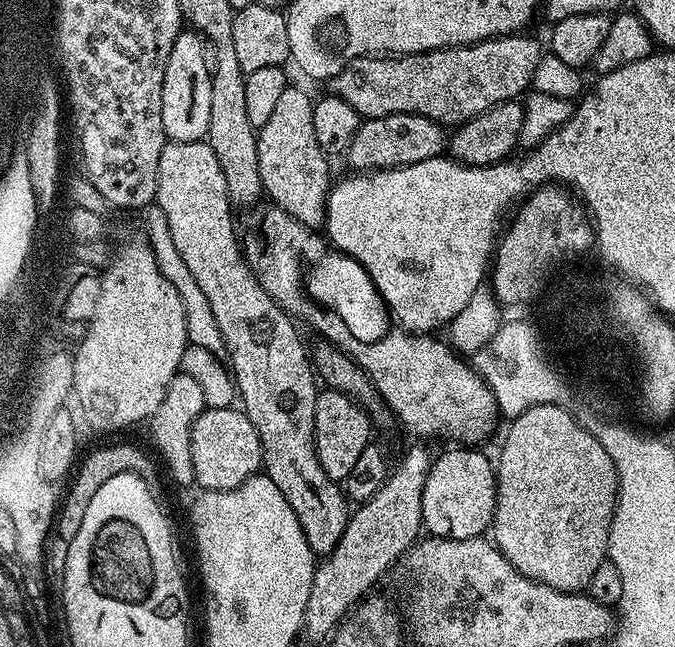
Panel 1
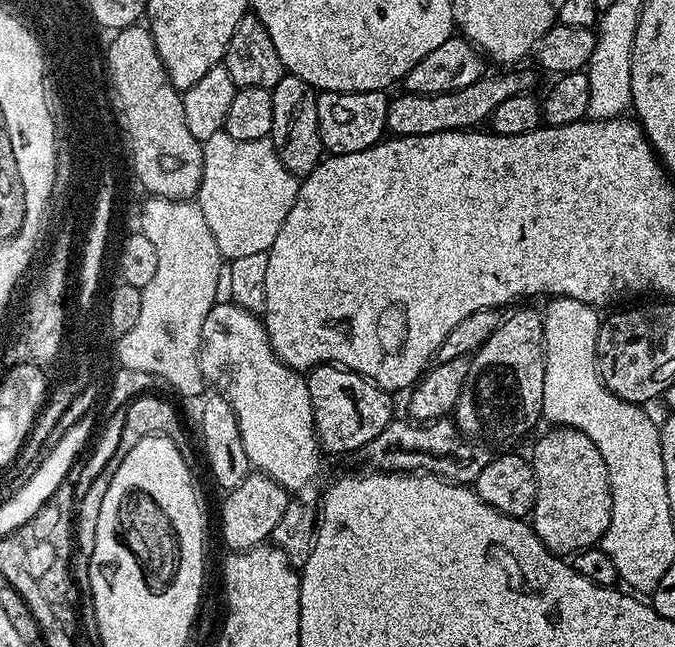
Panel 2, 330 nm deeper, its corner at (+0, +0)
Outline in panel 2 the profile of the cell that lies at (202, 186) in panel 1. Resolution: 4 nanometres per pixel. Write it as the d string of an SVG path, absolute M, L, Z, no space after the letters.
M134 23L128 28L119 29L113 36L116 37L108 44L106 76L109 81L112 79L110 96L114 101L119 127L124 127L132 139L132 168L136 171L141 186L148 191L149 197L162 200L192 200L202 182L203 143L196 140L187 129L186 114L183 113L184 97L170 82L162 58L158 54L158 46L154 46L154 38L147 27Z

